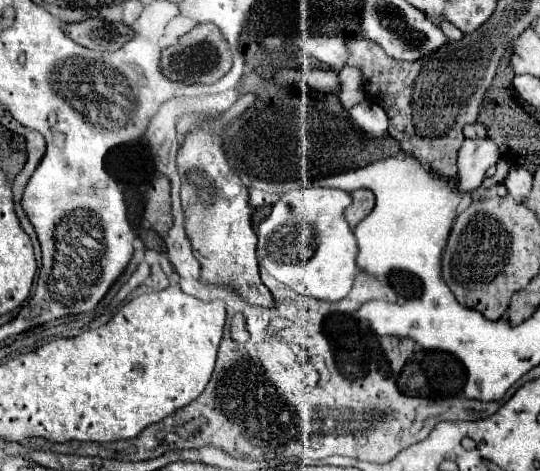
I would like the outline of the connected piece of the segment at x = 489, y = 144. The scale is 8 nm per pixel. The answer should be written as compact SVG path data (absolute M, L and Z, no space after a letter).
M485 137L485 139L465 139L459 159L457 159L457 189L459 191L475 191L483 179L485 171L495 165L499 159L497 145Z

